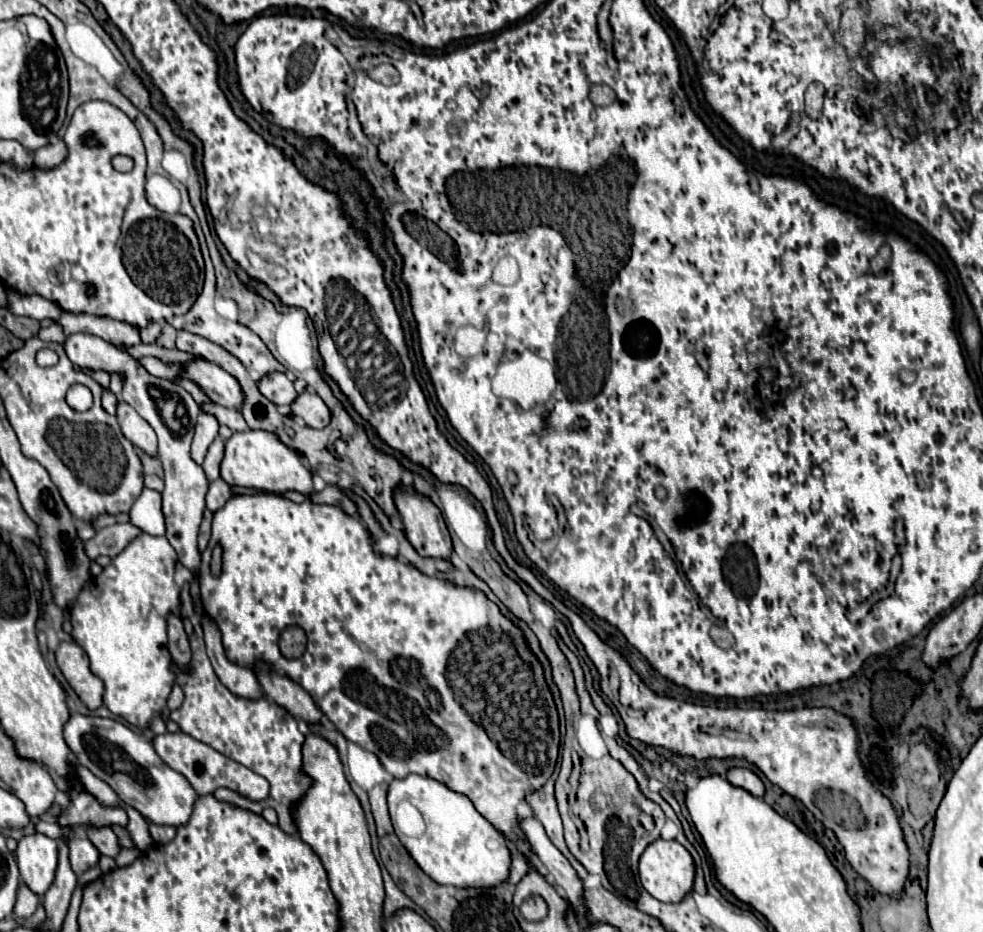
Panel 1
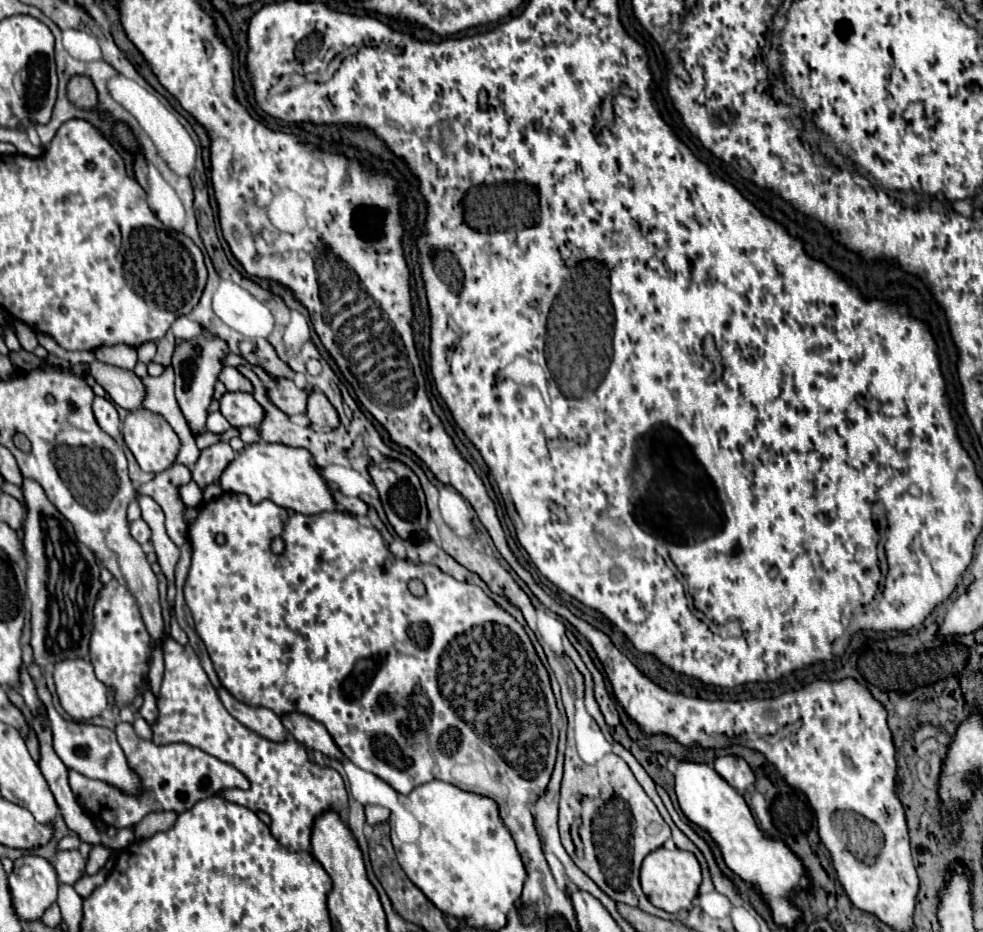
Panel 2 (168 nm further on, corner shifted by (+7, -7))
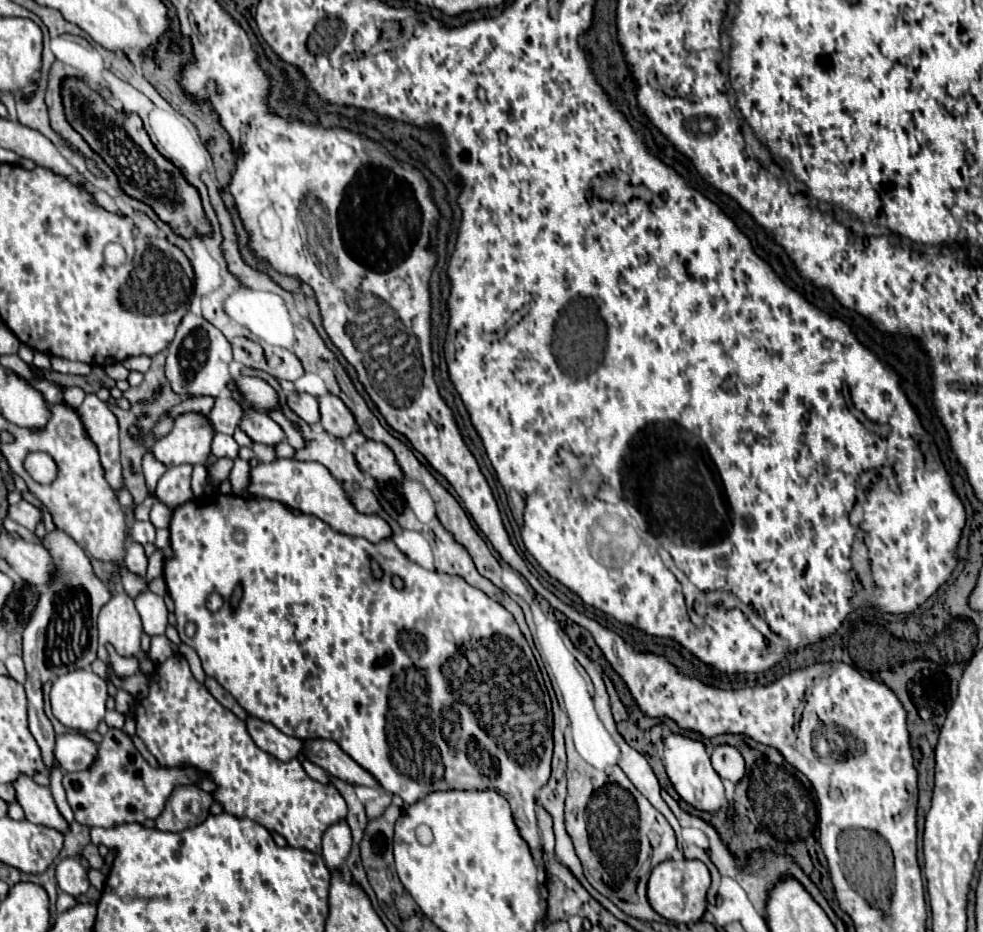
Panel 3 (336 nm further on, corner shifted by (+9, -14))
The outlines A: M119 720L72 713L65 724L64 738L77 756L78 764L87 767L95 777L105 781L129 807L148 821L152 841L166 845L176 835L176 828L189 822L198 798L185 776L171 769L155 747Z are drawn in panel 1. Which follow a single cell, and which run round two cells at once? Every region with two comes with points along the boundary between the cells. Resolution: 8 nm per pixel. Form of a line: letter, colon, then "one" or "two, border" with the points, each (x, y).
A: two, border (148, 822), (162, 824), (176, 827)

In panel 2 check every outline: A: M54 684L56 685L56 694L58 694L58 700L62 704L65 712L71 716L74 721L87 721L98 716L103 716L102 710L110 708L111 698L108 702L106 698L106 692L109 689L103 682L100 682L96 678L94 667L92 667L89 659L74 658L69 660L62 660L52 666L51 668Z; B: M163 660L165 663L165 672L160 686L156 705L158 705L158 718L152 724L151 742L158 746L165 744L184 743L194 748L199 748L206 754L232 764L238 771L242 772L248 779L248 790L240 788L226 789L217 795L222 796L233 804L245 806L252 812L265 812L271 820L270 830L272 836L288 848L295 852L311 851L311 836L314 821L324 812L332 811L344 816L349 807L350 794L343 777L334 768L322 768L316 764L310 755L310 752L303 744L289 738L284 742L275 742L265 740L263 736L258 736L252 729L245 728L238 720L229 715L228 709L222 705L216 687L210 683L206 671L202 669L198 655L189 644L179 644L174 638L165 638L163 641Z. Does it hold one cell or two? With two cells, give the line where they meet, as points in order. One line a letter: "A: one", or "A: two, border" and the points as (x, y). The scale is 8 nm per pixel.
A: one
B: one

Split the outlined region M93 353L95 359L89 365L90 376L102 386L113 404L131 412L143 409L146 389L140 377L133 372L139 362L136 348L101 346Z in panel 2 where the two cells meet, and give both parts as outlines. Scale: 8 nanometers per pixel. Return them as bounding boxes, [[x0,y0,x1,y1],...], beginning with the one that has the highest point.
[[93,345,139,370],[89,359,146,412]]

